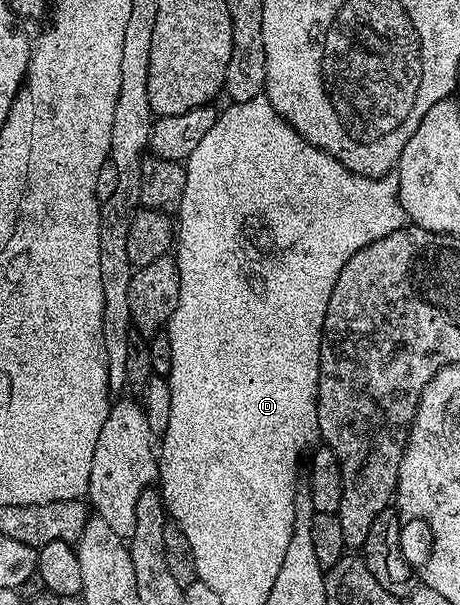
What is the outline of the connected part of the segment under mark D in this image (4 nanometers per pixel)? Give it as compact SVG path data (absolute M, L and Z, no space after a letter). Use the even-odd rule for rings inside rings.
M259 95L254 100L248 100L247 102L239 102L238 104L230 103L228 107L229 109L226 112L222 111L218 115L215 126L211 126L211 130L207 130L207 134L203 134L203 139L199 141L199 146L195 146L195 150L191 150L188 160L184 161L187 182L183 186L181 204L177 207L175 213L175 259L177 261L177 269L179 270L179 302L175 306L175 310L171 314L167 325L167 335L171 342L171 370L167 377L169 389L171 390L171 418L167 422L165 435L160 437L159 440L159 491L161 493L161 501L165 503L166 513L172 517L191 546L191 554L196 564L197 577L205 585L213 587L213 584L265 584L265 580L269 580L269 584L275 586L275 577L279 575L279 566L283 566L283 554L287 554L287 542L291 542L291 534L299 519L299 513L297 513L299 512L299 506L295 502L295 494L297 493L297 485L299 483L299 477L297 477L297 459L300 458L301 451L305 447L308 449L314 443L314 441L312 442L313 436L315 440L315 437L318 435L317 379L319 378L319 350L321 349L321 331L323 330L325 315L327 314L327 302L331 298L331 290L335 290L335 282L339 278L343 266L354 254L359 250L363 250L363 246L367 246L371 242L375 242L395 230L406 227L407 221L403 206L399 202L399 178L396 171L388 172L385 176L354 176L353 172L343 167L334 156L327 154L321 148L317 148L311 142L303 139L273 109L271 102L266 100L264 95Z

